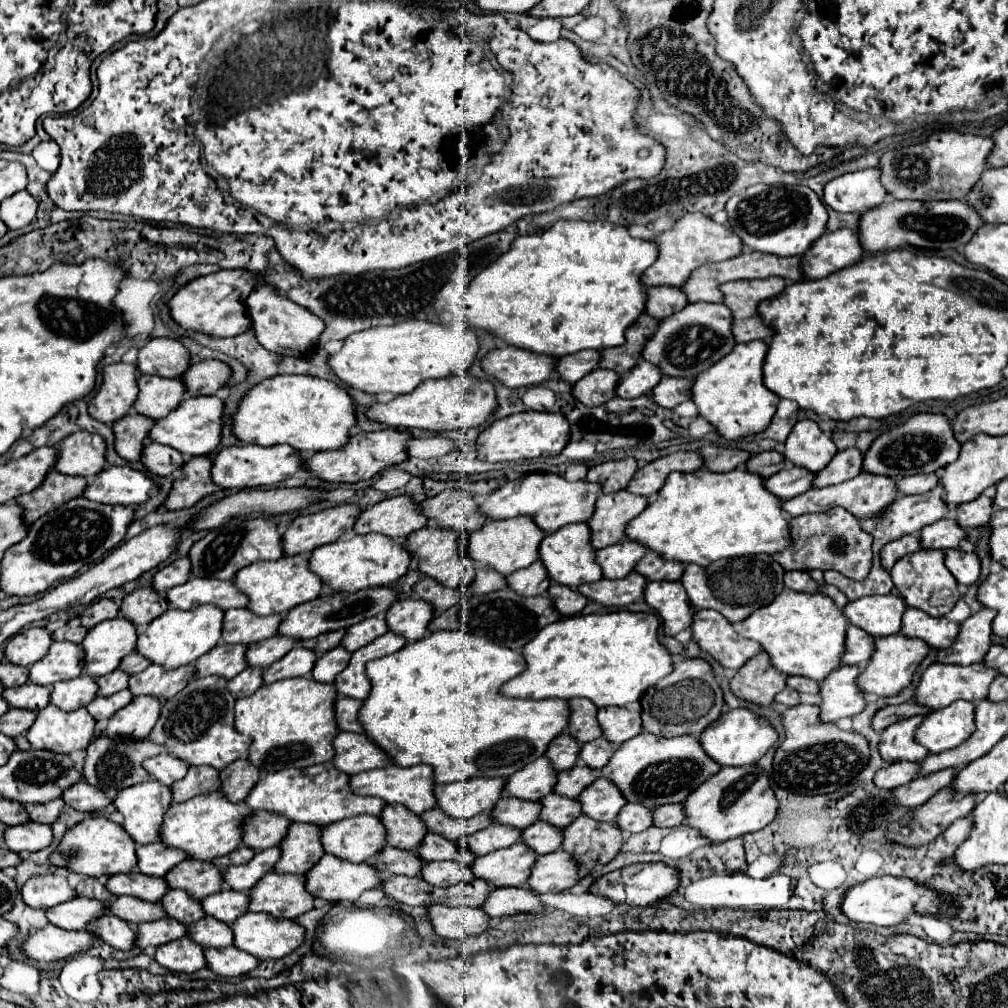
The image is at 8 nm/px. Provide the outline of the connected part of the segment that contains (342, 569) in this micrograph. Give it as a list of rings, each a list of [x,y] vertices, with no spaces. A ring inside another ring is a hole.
[[[366,534],[366,536],[352,536],[340,538],[332,544],[318,546],[308,560],[310,572],[322,578],[326,586],[326,594],[336,592],[358,592],[376,586],[390,586],[400,576],[406,574],[412,556],[408,556],[406,548],[382,534]]]

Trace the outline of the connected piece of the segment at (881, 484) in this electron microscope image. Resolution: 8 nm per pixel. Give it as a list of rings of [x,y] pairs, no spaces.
[[[860,472],[856,478],[850,478],[848,482],[836,484],[836,486],[826,486],[826,488],[810,488],[800,496],[794,496],[786,502],[782,502],[782,510],[790,516],[802,516],[802,514],[812,514],[812,512],[826,512],[830,508],[842,506],[846,508],[850,514],[854,514],[856,518],[866,518],[866,516],[878,516],[886,504],[890,504],[890,500],[894,500],[898,496],[896,484],[892,478],[886,476],[876,476],[876,474],[868,474],[868,472]]]

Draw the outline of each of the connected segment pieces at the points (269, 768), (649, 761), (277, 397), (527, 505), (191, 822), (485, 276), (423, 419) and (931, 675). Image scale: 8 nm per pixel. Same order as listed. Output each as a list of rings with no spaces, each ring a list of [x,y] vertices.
[[[288,678],[258,688],[250,698],[236,700],[234,728],[252,738],[248,748],[250,764],[268,774],[330,762],[334,756],[332,738],[340,732],[334,720],[336,698],[332,684],[320,684],[312,678]]]
[[[642,732],[626,740],[602,768],[602,776],[618,786],[626,802],[636,802],[646,808],[658,808],[662,804],[680,804],[694,788],[714,776],[720,766],[702,750],[698,738],[676,736],[664,738]]]
[[[274,376],[254,386],[242,400],[238,412],[234,414],[234,434],[242,444],[258,444],[258,446],[290,444],[300,452],[338,450],[348,444],[350,430],[356,426],[354,406],[356,404],[352,396],[330,380],[322,380],[316,376]]]
[[[532,472],[532,474],[524,474],[522,478],[516,478],[516,480],[506,480],[498,490],[494,490],[486,498],[482,498],[478,512],[484,514],[486,520],[530,516],[544,534],[552,534],[566,524],[586,522],[594,514],[594,504],[596,504],[598,494],[600,494],[598,484],[592,484],[586,480],[568,482],[558,474]]]
[[[222,792],[194,796],[188,802],[174,804],[166,810],[166,816],[160,826],[160,842],[172,848],[184,850],[194,860],[212,860],[216,856],[226,856],[242,844],[242,830],[240,824],[252,810],[240,804],[230,804]]]
[[[558,220],[540,234],[518,236],[512,248],[482,270],[466,296],[446,310],[472,328],[490,330],[506,344],[548,356],[568,356],[580,350],[622,346],[624,332],[646,306],[642,274],[654,264],[658,246],[632,238],[624,226],[608,220]]]
[[[450,376],[450,378],[440,378],[440,380],[426,380],[422,382],[414,392],[402,394],[386,404],[374,404],[366,414],[370,420],[388,424],[392,428],[424,428],[424,430],[432,430],[432,432],[448,432],[448,430],[468,430],[468,428],[478,428],[480,424],[484,424],[498,408],[498,398],[496,398],[496,390],[494,384],[490,380],[480,380],[476,376]]]
[[[930,664],[922,676],[920,682],[914,690],[914,702],[920,706],[926,706],[930,710],[940,710],[954,700],[970,700],[978,702],[988,696],[988,686],[990,682],[998,676],[994,668],[986,668],[984,664],[970,664],[970,666],[958,666],[958,664]]]

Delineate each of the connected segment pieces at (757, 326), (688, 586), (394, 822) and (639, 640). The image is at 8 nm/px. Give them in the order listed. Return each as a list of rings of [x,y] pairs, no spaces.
[[[770,276],[762,280],[736,280],[722,284],[724,304],[732,308],[732,332],[738,342],[766,340],[774,336],[774,328],[766,326],[758,314],[758,304],[766,298],[778,296],[786,286],[784,278]]]
[[[756,554],[718,560],[708,568],[702,568],[698,564],[686,564],[680,582],[694,608],[712,608],[720,612],[726,620],[736,624],[750,616],[754,610],[768,606],[784,590],[782,576],[784,570],[772,556]]]
[[[386,804],[380,820],[386,828],[386,844],[394,848],[402,848],[406,852],[416,852],[424,834],[426,826],[422,820],[412,814],[410,810],[396,806],[396,804]]]
[[[606,612],[606,614],[580,614],[572,618],[562,618],[554,624],[548,624],[522,648],[522,656],[526,660],[526,670],[512,680],[508,680],[500,694],[508,698],[560,698],[570,700],[576,696],[592,700],[598,708],[604,706],[626,706],[636,702],[640,694],[654,686],[660,678],[664,678],[672,670],[670,652],[658,642],[658,618],[646,612]]]

